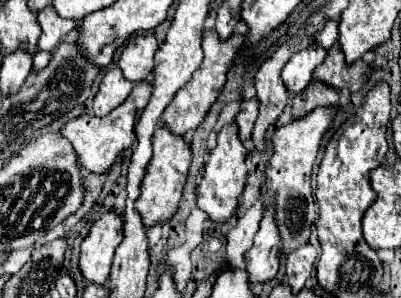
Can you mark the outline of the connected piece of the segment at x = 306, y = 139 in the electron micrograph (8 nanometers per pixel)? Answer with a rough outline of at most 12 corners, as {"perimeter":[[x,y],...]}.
{"perimeter":[[339,107],[273,135],[265,169],[283,253],[309,239],[311,171]]}

